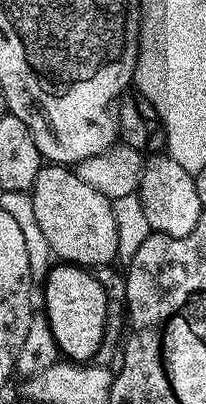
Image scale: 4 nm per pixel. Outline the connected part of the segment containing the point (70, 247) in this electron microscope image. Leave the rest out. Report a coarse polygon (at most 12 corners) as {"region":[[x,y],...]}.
{"region":[[41,166],[34,218],[57,260],[117,258],[112,200]]}

